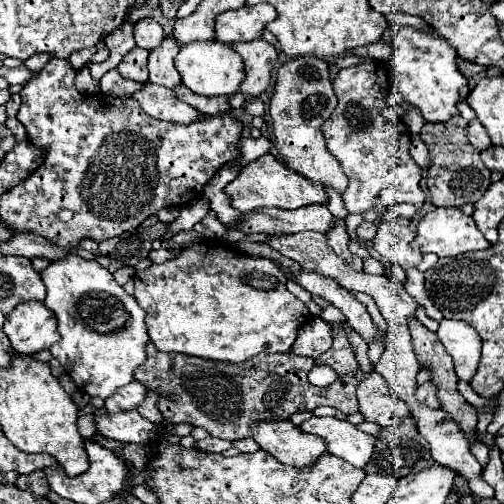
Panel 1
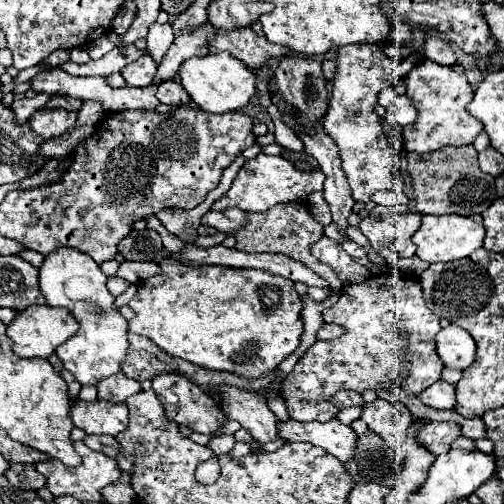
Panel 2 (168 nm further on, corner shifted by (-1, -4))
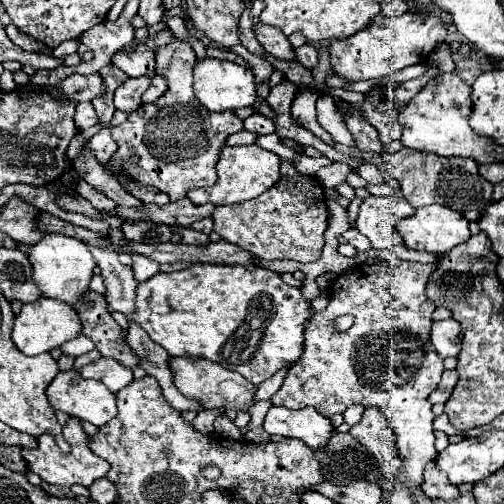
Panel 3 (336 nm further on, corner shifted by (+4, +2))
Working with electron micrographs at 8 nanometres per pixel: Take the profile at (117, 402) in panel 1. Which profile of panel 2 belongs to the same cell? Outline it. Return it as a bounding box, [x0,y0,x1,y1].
[97,372,141,402]

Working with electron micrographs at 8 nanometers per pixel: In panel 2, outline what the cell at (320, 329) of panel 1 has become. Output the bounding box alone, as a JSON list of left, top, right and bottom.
[317,324,341,340]

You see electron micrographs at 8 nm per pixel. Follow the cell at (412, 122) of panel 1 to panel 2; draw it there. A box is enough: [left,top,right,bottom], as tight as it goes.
[387,94,415,126]

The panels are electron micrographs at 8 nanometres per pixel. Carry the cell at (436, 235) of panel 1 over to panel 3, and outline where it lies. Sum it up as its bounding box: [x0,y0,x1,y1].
[398,204,472,254]

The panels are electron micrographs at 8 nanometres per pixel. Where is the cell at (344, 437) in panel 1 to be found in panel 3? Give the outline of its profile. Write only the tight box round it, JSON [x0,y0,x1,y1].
[264,406,334,450]

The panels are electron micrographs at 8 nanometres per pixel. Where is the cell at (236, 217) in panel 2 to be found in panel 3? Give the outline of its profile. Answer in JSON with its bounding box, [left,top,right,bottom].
[118,198,214,226]

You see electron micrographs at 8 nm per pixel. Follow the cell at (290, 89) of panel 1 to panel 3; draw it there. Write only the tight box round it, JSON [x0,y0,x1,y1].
[254,24,296,62]

